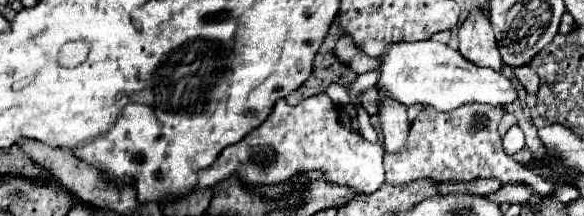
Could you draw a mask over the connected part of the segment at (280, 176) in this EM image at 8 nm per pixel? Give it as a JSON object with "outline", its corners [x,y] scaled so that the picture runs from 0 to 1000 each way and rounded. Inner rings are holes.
{"outline":[[[558,435],[531,444],[510,491],[476,463],[462,537],[442,593],[411,657],[387,676],[360,778],[339,796],[332,889],[360,870],[394,815],[404,815],[418,852],[493,852],[517,796],[551,787],[558,843],[634,898],[658,843],[654,722],[658,694],[651,676],[623,648],[613,611],[589,583],[582,556],[582,491],[575,491]]]}

